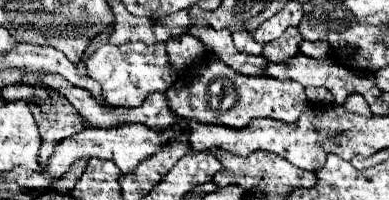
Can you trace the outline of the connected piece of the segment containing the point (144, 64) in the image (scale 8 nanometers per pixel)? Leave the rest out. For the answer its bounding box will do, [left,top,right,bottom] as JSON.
[86,43,174,107]

